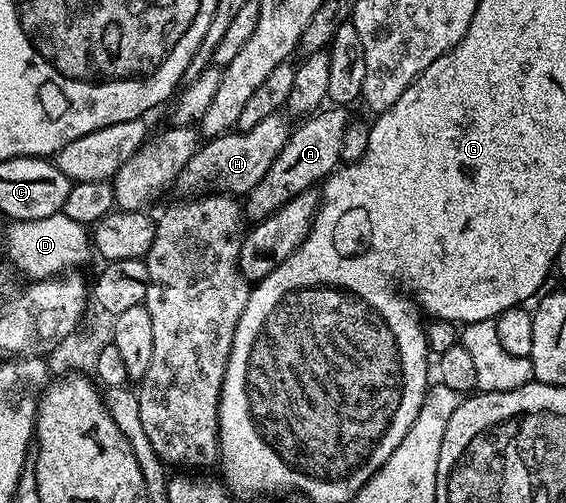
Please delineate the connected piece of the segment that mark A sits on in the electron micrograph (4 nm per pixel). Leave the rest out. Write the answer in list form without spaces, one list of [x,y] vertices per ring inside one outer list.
[[[333,104],[308,115],[304,121],[292,127],[283,152],[279,152],[279,156],[275,156],[275,164],[267,168],[267,176],[263,176],[263,180],[259,180],[259,184],[255,184],[252,192],[245,196],[243,214],[248,221],[271,216],[283,204],[287,204],[287,200],[291,200],[299,192],[314,189],[318,184],[324,183],[338,169],[343,136],[351,121],[349,112],[346,107]]]

